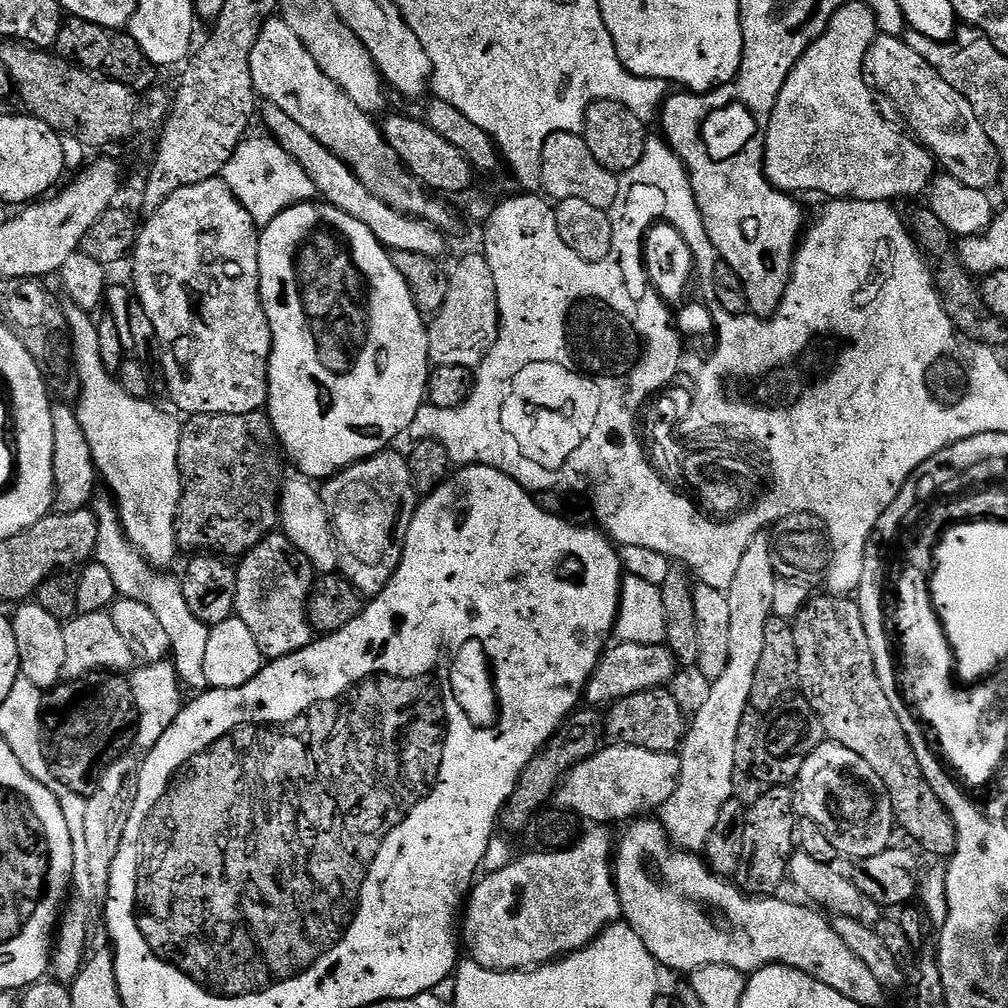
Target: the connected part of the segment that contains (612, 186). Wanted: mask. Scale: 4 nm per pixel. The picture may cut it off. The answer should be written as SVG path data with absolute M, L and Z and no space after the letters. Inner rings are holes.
M555 132L550 134L550 138L546 138L542 146L539 183L545 197L556 202L566 198L578 198L582 202L590 202L590 206L612 210L616 207L619 185L620 176L606 170L606 166L602 166L602 162L598 162L594 154L590 154L590 146L586 146L583 135L575 132Z

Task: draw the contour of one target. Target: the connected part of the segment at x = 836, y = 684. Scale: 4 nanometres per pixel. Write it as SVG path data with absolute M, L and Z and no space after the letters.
M823 595L817 600L816 597L809 599L808 605L798 613L792 625L794 642L798 642L799 695L810 702L818 718L822 718L825 737L846 746L846 750L854 750L854 754L864 759L874 769L874 774L882 778L882 786L886 786L886 794L890 794L895 823L904 827L905 834L913 840L911 843L921 853L929 852L936 856L932 858L950 858L958 842L956 827L946 806L938 798L938 794L934 794L926 774L922 774L922 766L914 754L914 746L910 746L910 738L906 738L906 730L902 730L902 722L898 722L898 714L894 714L894 706L890 706L890 698L886 698L882 682L878 682L878 670L874 666L870 638L866 638L860 605L855 599L846 596Z

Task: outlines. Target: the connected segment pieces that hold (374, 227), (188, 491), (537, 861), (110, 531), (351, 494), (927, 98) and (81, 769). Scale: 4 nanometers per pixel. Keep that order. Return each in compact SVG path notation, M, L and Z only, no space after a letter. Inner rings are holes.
M265 103L262 108L262 120L263 116L265 128L263 131L280 144L282 150L286 150L286 154L290 154L290 158L294 158L294 162L302 166L302 170L306 170L310 182L314 182L317 197L323 203L342 210L342 214L350 214L350 218L356 219L357 222L362 222L362 226L366 226L366 230L370 230L370 234L374 234L374 238L378 238L378 242L392 252L424 254L433 258L443 257L445 233L441 229L414 216L403 216L398 210L386 206L382 198L374 198L374 194L370 194L370 190L362 186L357 176L333 152L326 150L326 146L322 146L322 142L318 142L314 134L298 126L298 122L294 122L294 118L286 114L286 110Z
M263 411L250 414L194 416L182 428L180 478L184 494L176 515L176 543L188 554L215 554L221 558L242 558L262 542L278 524L280 485L286 479L285 457L272 421Z
M604 826L589 829L571 846L532 852L529 856L517 855L506 867L489 871L488 877L471 889L462 916L462 944L468 947L467 955L475 964L491 972L528 970L569 952L579 952L608 925L621 919L614 879L614 836Z
M97 499L94 504L98 526L98 546L96 547L95 563L106 566L110 578L114 578L117 593L123 599L137 600L146 606L162 622L162 630L170 638L172 646L170 660L176 666L176 674L185 689L193 688L193 693L199 694L208 688L206 682L206 642L210 631L209 625L196 620L190 614L190 606L186 606L184 585L179 579L164 576L163 571L153 570L148 561L136 551L136 547L128 541L124 527L120 524L119 511L114 507L113 501Z
M385 450L368 460L352 464L322 484L322 495L325 504L330 506L336 549L340 555L339 575L344 576L364 598L377 596L398 570L406 534L410 530L418 503L416 483L407 459L392 451L396 450Z
M880 34L868 51L866 72L871 83L877 89L880 87L888 95L889 102L900 111L901 118L909 124L911 135L936 157L947 175L958 178L962 186L983 192L999 185L1000 159L990 138L986 138L986 130L982 130L982 122L978 122L970 102L966 102L966 98L962 98L962 94L958 94L958 90L922 58L922 54L910 50L899 36Z
M93 674L82 680L68 680L51 689L44 696L42 731L44 733L44 753L52 771L52 777L62 786L70 786L85 798L91 796L96 782L115 760L136 744L136 703L131 679L124 674Z

